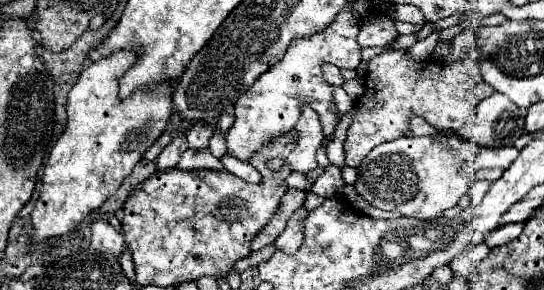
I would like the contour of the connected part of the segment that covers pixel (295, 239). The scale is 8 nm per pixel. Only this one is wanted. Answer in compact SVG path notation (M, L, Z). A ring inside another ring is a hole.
M298 208L298 210L292 214L286 230L284 230L284 232L276 238L276 242L274 242L274 246L276 246L278 250L284 250L286 254L294 254L294 252L300 248L302 238L304 238L304 234L302 234L302 220L304 220L304 218L306 218L306 208Z

